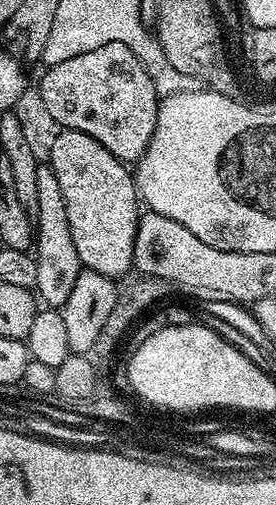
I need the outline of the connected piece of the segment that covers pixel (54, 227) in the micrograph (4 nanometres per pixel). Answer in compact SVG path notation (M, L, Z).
M40 164L37 171L38 210L33 218L35 243L33 256L37 263L37 283L34 292L44 306L62 310L65 299L73 292L73 283L77 283L80 271L77 246L73 243L73 234L69 232L69 211L65 207L65 195L61 195L61 183L53 175L50 164Z

